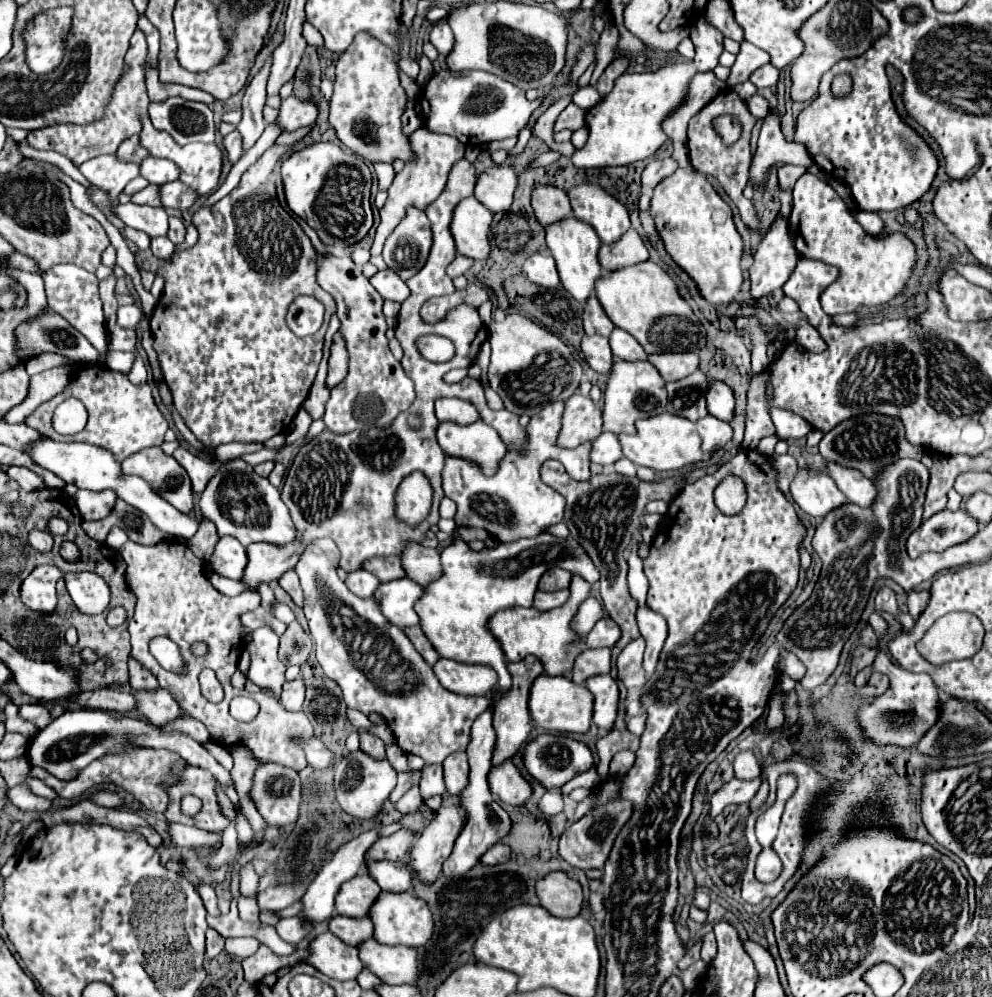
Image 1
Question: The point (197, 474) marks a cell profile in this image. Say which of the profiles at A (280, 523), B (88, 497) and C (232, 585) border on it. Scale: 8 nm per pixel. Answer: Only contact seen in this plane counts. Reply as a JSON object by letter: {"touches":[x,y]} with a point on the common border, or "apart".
{"A":{"touches":[211,478]},"B":"apart","C":"apart"}

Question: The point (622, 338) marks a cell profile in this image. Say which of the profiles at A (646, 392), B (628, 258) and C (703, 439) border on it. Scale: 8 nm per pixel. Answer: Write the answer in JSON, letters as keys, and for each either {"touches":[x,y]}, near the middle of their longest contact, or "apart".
{"A":{"touches":[628,360]},"B":"apart","C":"apart"}

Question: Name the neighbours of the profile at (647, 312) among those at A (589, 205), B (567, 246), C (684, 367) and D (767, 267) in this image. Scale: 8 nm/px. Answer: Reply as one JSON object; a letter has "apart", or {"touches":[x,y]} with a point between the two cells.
{"A":"apart","B":{"touches":[594,283]},"C":{"touches":[672,352]},"D":"apart"}

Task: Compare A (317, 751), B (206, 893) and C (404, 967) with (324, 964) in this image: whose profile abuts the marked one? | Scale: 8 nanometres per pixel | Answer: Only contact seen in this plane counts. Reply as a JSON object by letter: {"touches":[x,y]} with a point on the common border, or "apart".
{"A":"apart","B":"apart","C":{"touches":[359,957]}}

